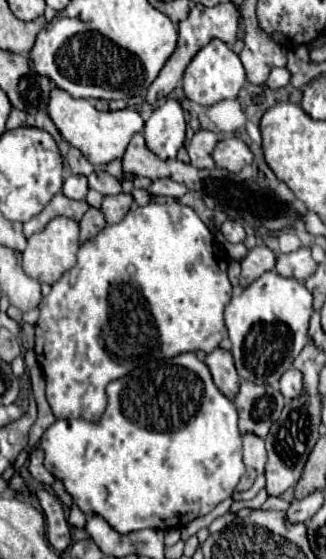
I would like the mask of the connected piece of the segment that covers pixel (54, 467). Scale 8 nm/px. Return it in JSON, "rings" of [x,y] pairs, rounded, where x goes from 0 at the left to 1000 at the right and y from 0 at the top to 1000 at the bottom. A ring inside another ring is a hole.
{"rings":[[[552,631],[552,635],[521,639],[521,642],[479,642],[479,646],[460,646],[460,649],[436,653],[436,657],[417,657],[393,671],[380,671],[356,682],[337,682],[331,692],[325,692],[325,707],[331,707],[331,728],[325,728],[325,735],[319,735],[319,742],[307,746],[301,757],[270,757],[258,750],[178,750],[141,767],[141,775],[129,778],[129,789],[123,789],[123,800],[135,803],[135,814],[141,814],[135,832],[147,835],[147,843],[172,857],[184,857],[196,864],[196,871],[221,886],[227,900],[264,921],[270,918],[319,921],[319,928],[331,928],[331,936],[344,936],[344,943],[356,943],[356,950],[368,950],[368,953],[448,946],[448,943],[509,950],[509,946],[528,946],[528,943],[564,943],[583,932],[595,932],[607,925],[626,925],[669,900],[712,889],[718,871],[730,868],[736,853],[755,843],[748,828],[742,828],[742,782],[730,775],[730,735],[724,735],[718,717],[699,714],[656,689],[632,649],[620,642],[607,642],[601,631]]]}

